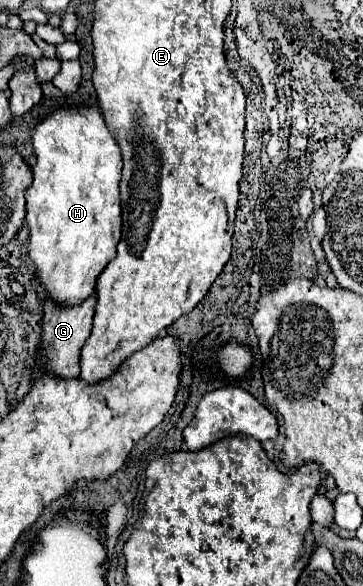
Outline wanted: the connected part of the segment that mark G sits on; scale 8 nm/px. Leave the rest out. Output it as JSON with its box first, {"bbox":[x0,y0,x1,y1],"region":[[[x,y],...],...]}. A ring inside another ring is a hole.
{"bbox":[39,295,95,379],"region":[[[95,295],[87,297],[85,301],[81,301],[79,305],[73,307],[61,307],[55,305],[49,297],[43,303],[45,309],[45,317],[43,317],[43,339],[39,343],[39,347],[45,347],[45,367],[55,373],[61,375],[65,379],[69,377],[79,377],[81,365],[79,365],[79,357],[81,357],[81,349],[91,333],[91,323],[93,323],[93,315],[95,315]]]}

